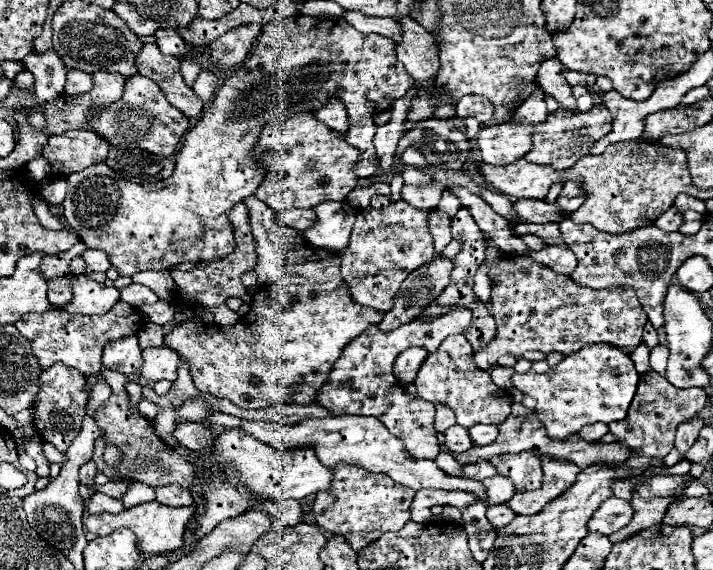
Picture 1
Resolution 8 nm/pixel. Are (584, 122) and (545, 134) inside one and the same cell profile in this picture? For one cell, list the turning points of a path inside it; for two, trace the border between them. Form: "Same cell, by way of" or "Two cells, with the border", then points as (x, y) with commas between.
Same cell, by way of (551, 131)

